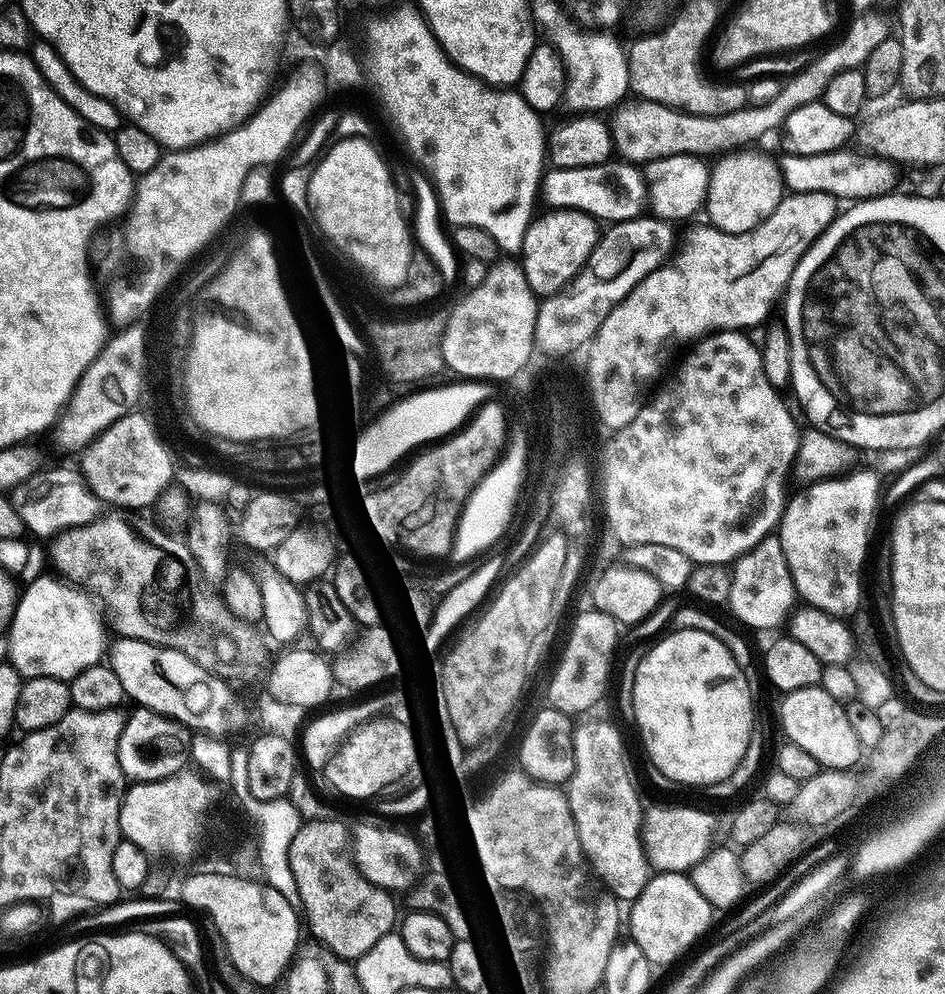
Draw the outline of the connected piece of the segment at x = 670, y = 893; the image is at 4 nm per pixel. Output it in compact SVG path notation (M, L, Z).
M656 872L649 879L642 894L638 894L638 898L631 901L630 908L632 908L632 913L629 916L627 913L626 916L627 931L628 928L632 931L631 939L642 948L642 952L653 966L674 963L711 926L712 915L714 915L712 904L706 902L706 898L702 898L702 894L698 894L691 879L682 872Z

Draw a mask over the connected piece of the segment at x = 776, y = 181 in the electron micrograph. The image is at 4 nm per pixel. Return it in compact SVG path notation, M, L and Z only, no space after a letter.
M736 150L711 167L704 212L707 221L724 233L750 232L777 208L785 193L779 163L756 150Z

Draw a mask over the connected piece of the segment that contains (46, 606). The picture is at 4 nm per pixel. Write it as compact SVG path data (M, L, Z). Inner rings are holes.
M40 575L29 583L24 597L15 603L16 612L6 633L7 659L21 677L49 676L70 682L82 670L101 663L106 652L106 628L87 595L63 579L48 576Z

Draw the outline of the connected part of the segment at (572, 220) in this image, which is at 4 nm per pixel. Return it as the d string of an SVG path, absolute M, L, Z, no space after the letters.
M551 209L544 216L537 215L527 228L520 251L520 263L532 292L543 298L563 291L567 282L587 265L601 235L599 223L582 211Z

